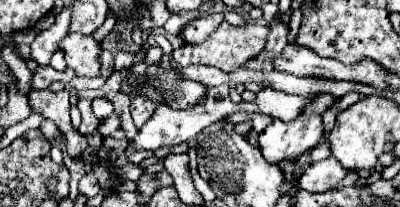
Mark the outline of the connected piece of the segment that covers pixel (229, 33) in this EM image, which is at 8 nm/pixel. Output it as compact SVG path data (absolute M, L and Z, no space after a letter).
M247 20L243 26L233 26L227 22L221 22L221 26L201 44L183 44L179 50L173 52L173 58L177 60L179 66L189 66L189 64L207 64L207 66L217 66L223 68L225 72L231 72L245 64L249 58L257 56L257 52L263 50L265 46L265 36L269 34L269 26Z

